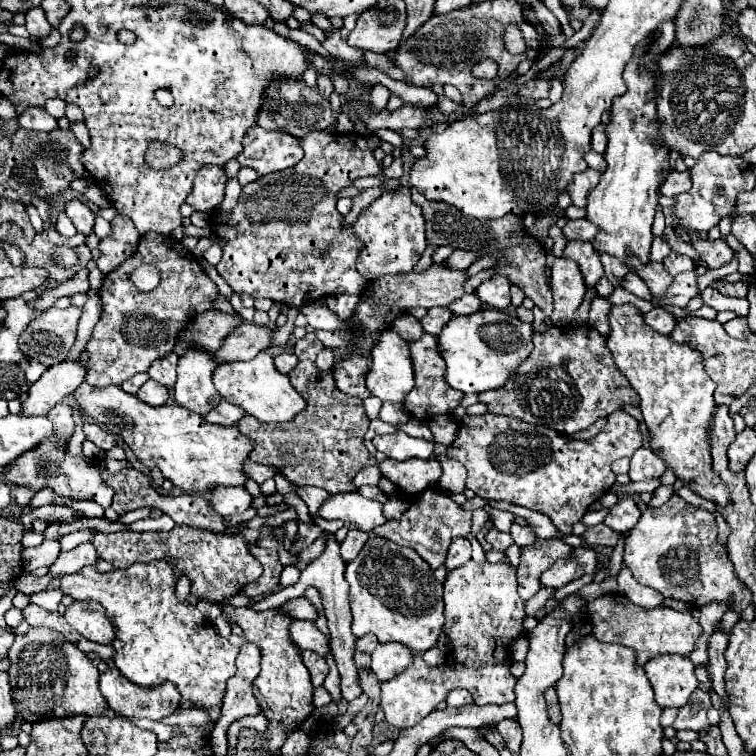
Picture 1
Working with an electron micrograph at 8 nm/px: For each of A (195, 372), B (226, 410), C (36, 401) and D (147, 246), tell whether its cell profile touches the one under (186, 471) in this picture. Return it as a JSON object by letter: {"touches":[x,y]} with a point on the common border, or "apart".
{"A":{"touches":[190,411]},"B":{"touches":[216,423]},"C":{"touches":[77,387]},"D":{"touches":[101,387]}}

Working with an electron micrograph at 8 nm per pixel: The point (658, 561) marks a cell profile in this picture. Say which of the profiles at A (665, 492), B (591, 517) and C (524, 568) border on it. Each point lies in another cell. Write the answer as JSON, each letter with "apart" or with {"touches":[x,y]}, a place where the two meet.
{"A":{"touches":[664,503]},"B":"apart","C":"apart"}

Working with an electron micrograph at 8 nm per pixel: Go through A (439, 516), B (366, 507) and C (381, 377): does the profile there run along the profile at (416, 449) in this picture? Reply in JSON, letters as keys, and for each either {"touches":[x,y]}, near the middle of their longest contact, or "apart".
{"A":"apart","B":"apart","C":"apart"}

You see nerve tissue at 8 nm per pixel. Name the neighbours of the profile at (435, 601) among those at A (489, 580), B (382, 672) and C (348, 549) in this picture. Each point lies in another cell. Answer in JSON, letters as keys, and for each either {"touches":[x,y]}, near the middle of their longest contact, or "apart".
{"A":{"touches":[444,607]},"B":{"touches":[400,644]},"C":{"touches":[359,552]}}

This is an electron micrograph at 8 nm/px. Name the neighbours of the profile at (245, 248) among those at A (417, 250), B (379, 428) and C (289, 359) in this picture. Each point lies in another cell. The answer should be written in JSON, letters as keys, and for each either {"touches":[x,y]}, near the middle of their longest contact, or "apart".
{"A":{"touches":[358,253]},"B":"apart","C":"apart"}

